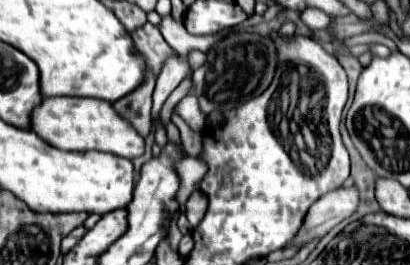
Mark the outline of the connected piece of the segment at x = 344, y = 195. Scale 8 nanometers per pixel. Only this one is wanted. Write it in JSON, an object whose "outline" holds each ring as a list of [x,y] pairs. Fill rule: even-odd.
{"outline":[[[356,185],[334,189],[332,193],[326,193],[324,197],[320,197],[320,201],[316,201],[308,209],[304,225],[300,227],[292,245],[298,241],[308,243],[316,237],[324,237],[334,225],[350,217],[358,209],[358,205],[360,205],[360,193]]]}

